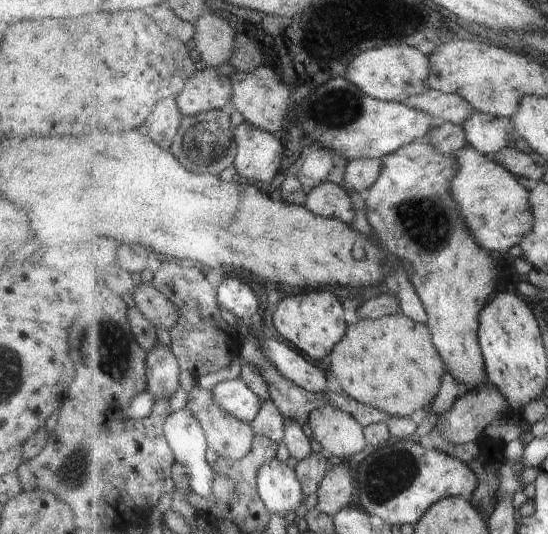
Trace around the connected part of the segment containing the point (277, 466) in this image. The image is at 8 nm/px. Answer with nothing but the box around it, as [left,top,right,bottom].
[258,458,305,516]

